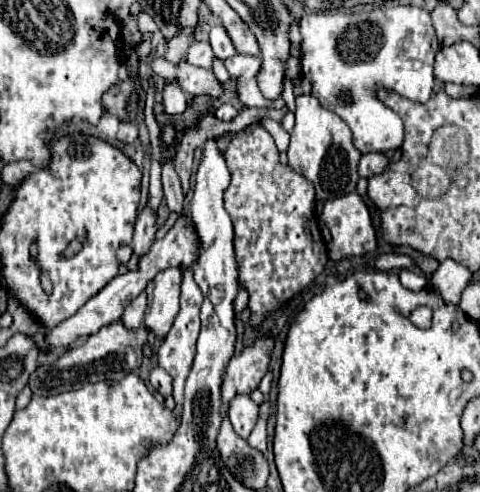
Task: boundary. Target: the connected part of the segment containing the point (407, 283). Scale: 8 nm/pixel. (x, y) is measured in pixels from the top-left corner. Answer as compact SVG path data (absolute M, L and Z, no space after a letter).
M401 269L399 272L399 280L403 286L413 291L420 291L430 286L427 278L408 269Z

